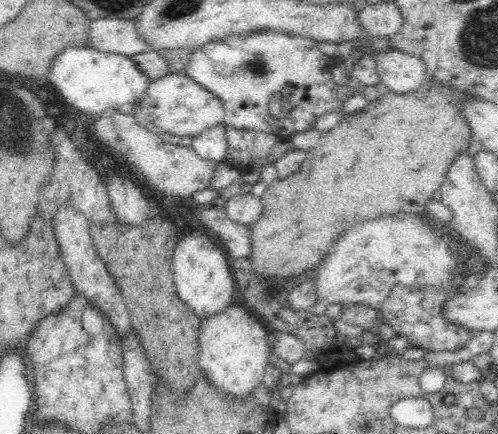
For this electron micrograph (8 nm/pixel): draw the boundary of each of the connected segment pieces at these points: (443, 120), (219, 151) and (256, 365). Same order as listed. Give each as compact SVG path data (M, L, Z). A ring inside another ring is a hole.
M438 82L436 85L424 83L415 92L406 95L394 95L394 93L389 92L380 96L379 99L369 101L362 110L343 116L334 129L322 133L319 145L304 159L301 167L294 174L284 179L274 180L267 186L263 195L260 196L262 212L252 224L247 226L248 237L250 237L250 254L247 256L247 260L249 260L253 274L261 276L261 278L281 278L291 283L291 279L295 276L300 276L306 270L315 268L319 263L318 260L322 258L320 254L326 252L328 248L332 248L332 242L336 242L336 238L349 230L352 224L375 219L384 216L384 214L391 215L398 211L424 214L427 202L433 198L434 192L439 190L440 185L444 182L445 172L448 167L453 163L455 156L459 152L467 150L469 140L471 140L470 127L457 109L457 104L462 102L464 98L468 98L468 96L479 99L475 92L466 92L462 88L450 88L446 84L442 84L442 82Z
M218 124L210 130L201 132L188 142L202 160L219 163L224 160L227 149L225 125Z
M236 303L230 304L226 312L220 312L210 318L202 318L199 328L200 350L198 350L198 366L200 372L206 374L210 384L231 400L244 400L250 398L252 392L263 384L263 376L268 366L268 351L271 339L267 336L268 328L258 321L249 310Z

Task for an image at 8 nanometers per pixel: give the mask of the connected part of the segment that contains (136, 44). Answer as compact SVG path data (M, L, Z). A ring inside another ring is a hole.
M126 18L90 19L86 45L98 52L128 57L149 50L149 46L137 35L134 20Z

